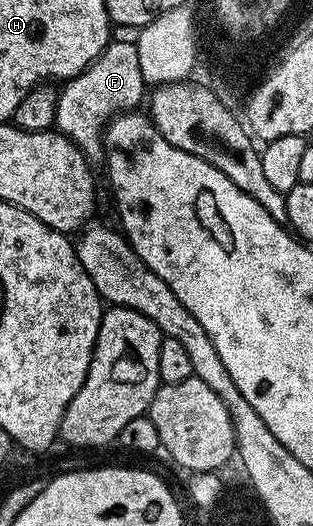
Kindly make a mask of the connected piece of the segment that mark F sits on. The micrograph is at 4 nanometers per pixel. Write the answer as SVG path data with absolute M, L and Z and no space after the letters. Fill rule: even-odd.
M136 42L107 43L101 55L81 74L67 80L63 87L58 94L55 128L77 144L78 150L91 166L103 166L108 154L103 139L106 123L110 121L112 114L135 108L132 106L141 99L146 90Z

